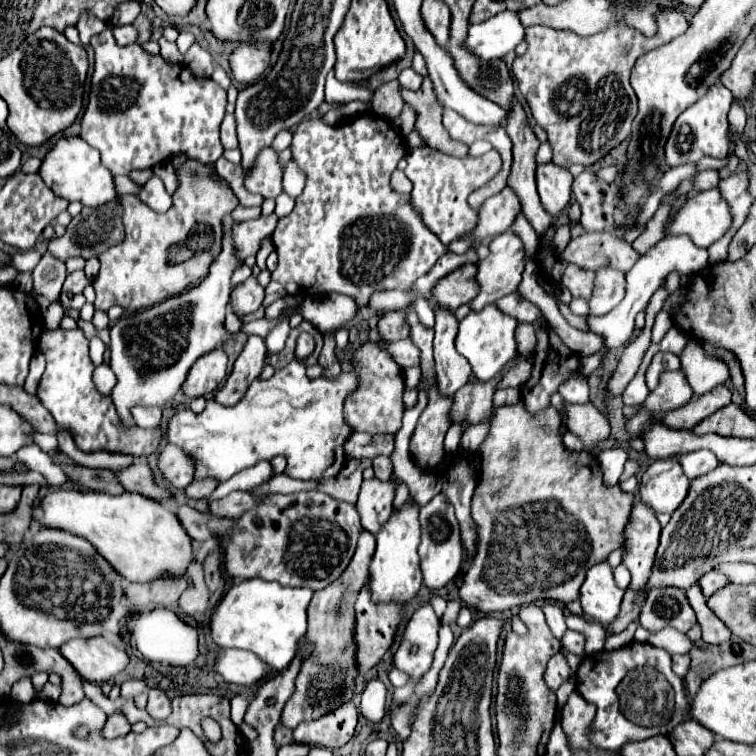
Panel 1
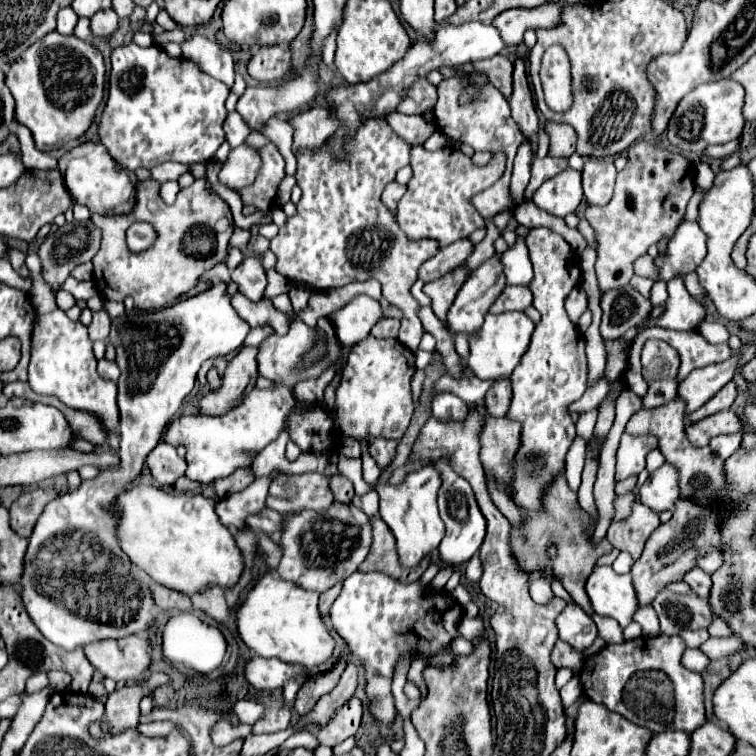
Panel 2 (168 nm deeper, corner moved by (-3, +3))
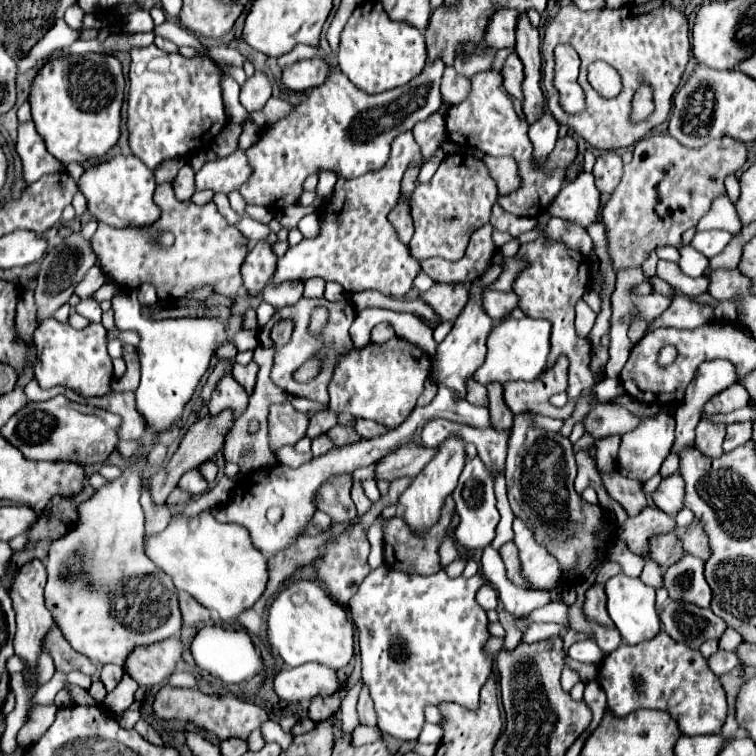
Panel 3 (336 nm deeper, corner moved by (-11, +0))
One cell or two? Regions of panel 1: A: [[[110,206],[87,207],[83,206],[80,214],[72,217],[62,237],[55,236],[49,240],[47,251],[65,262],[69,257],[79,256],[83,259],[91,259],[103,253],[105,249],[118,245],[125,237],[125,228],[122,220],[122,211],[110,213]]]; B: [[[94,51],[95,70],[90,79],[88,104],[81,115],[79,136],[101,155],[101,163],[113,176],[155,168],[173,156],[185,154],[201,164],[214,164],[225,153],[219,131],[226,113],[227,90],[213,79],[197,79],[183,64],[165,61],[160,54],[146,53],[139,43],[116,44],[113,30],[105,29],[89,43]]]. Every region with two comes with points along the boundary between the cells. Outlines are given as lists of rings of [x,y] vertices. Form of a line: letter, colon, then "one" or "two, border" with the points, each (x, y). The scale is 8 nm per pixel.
A: one
B: one

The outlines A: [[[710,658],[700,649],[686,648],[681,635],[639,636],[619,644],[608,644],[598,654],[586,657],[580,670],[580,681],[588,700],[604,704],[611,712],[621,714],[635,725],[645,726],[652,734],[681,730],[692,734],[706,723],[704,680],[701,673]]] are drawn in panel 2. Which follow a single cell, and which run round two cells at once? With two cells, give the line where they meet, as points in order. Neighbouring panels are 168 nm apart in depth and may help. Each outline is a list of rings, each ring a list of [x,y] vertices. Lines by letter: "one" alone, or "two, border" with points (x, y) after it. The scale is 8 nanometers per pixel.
A: two, border (686, 648), (681, 656), (681, 662), (689, 669), (699, 673)

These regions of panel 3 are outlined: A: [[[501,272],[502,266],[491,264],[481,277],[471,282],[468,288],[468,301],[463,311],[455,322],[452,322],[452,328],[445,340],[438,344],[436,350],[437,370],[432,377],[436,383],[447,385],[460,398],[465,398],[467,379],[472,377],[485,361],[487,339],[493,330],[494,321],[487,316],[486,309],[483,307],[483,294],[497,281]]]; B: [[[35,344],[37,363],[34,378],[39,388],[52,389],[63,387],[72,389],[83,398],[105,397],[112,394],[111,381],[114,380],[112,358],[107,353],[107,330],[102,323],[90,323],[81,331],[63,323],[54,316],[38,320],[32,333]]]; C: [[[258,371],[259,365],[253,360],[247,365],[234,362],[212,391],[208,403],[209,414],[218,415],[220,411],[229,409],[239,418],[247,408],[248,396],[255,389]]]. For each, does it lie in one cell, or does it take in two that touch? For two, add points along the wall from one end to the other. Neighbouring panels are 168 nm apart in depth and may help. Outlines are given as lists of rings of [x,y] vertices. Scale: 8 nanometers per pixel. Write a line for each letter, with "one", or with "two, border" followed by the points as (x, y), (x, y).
A: one
B: one
C: two, border (229, 370), (234, 380), (248, 395)

